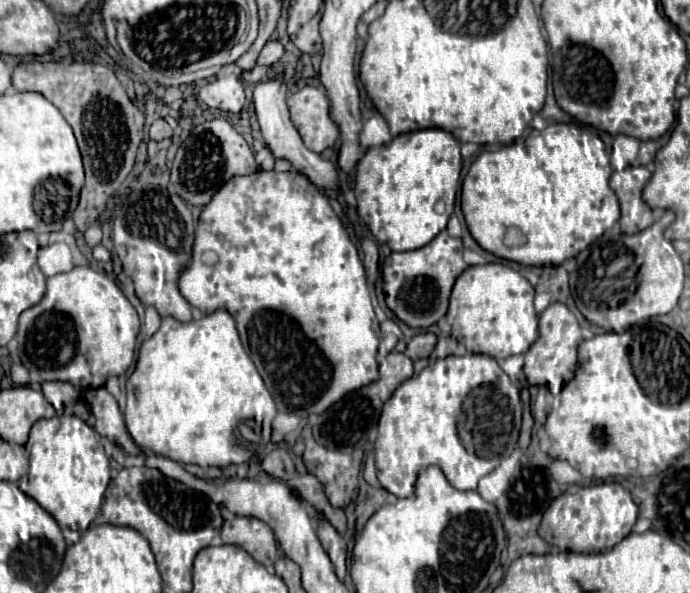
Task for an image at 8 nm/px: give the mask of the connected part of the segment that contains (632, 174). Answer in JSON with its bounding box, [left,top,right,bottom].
[609,167,653,235]

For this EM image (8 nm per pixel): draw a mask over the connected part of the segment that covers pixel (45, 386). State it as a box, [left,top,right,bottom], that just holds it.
[41,381,79,413]

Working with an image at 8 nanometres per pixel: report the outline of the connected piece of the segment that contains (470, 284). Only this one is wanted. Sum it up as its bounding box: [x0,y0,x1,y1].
[446,262,537,361]

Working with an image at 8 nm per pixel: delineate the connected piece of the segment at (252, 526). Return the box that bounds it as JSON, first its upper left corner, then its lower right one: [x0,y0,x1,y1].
[221,517,275,569]

